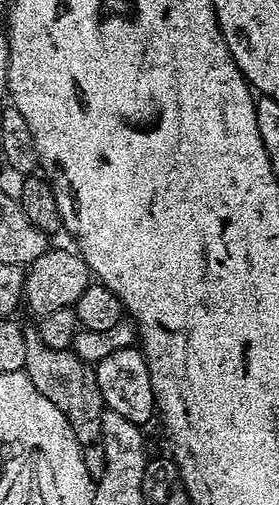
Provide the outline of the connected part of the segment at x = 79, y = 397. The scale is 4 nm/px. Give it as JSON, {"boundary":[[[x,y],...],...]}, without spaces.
{"boundary":[[[28,327],[23,333],[25,338],[25,362],[23,367],[27,377],[37,386],[61,414],[69,422],[77,442],[83,448],[85,458],[85,470],[89,470],[91,479],[98,481],[105,474],[105,450],[101,438],[101,418],[105,411],[105,405],[101,398],[101,390],[97,390],[97,378],[92,365],[85,363],[77,354],[67,349],[50,349],[39,337],[38,327]]]}

